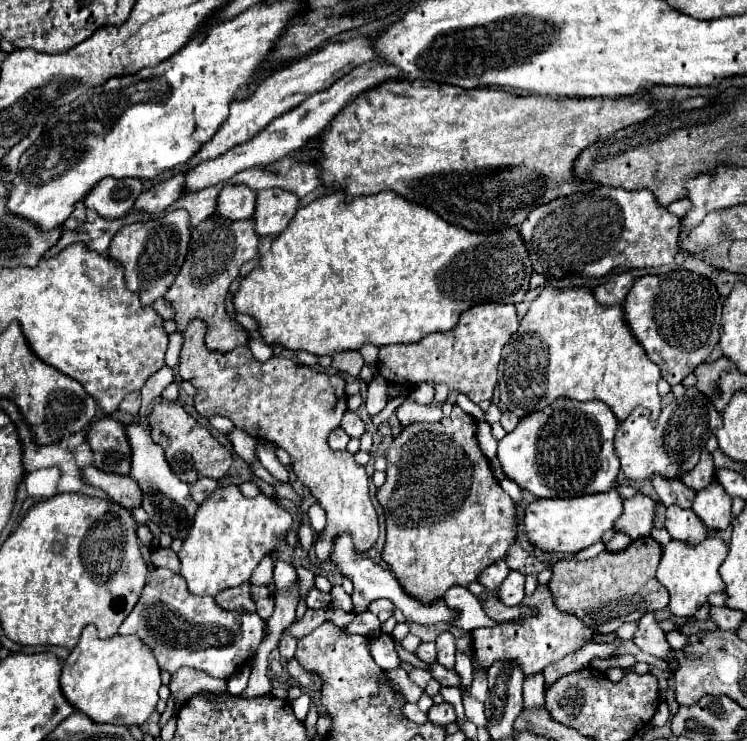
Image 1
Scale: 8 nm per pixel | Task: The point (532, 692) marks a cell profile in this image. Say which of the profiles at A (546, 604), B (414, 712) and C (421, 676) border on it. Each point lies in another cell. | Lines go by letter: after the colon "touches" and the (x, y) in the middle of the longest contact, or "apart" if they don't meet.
A: touches (533, 674)
B: apart
C: apart

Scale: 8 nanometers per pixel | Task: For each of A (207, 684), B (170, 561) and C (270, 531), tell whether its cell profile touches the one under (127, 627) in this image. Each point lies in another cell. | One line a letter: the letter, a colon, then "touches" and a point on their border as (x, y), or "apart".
A: touches (201, 671)
B: touches (165, 567)
C: touches (189, 590)

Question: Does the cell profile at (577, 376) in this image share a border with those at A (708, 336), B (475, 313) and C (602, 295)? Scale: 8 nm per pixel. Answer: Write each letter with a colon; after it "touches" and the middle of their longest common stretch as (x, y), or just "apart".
A: touches (638, 342)
B: touches (501, 352)
C: touches (601, 304)

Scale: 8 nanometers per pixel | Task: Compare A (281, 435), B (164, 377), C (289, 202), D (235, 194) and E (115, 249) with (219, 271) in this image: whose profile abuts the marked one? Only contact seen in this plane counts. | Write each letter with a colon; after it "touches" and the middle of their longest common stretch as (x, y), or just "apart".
A: touches (204, 337)
B: apart
C: touches (254, 229)
D: touches (232, 219)
E: touches (182, 265)

